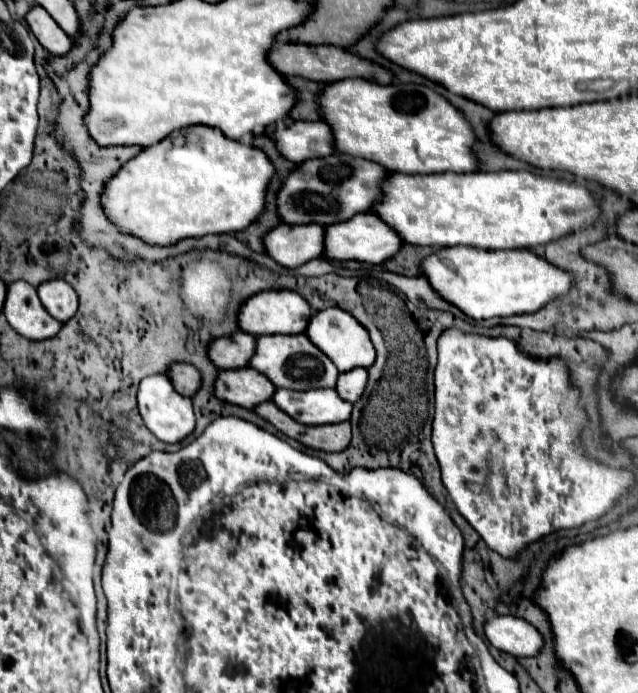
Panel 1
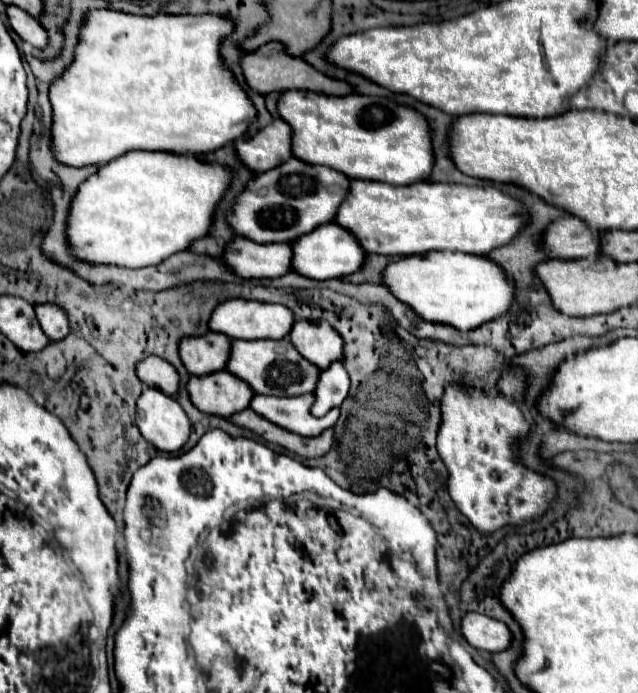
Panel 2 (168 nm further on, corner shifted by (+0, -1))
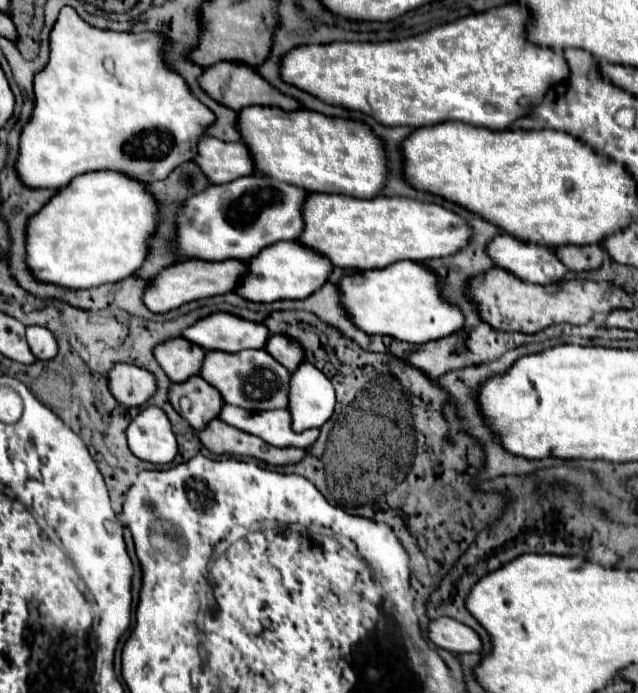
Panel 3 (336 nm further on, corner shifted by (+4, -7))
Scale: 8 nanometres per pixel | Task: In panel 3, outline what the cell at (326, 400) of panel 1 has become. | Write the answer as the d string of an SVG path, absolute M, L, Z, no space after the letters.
M224 405L218 413L218 419L244 433L256 435L274 447L308 449L318 439L318 433L320 433L318 429L294 433L290 427L290 413L286 409L276 409L270 413L250 413L234 405Z

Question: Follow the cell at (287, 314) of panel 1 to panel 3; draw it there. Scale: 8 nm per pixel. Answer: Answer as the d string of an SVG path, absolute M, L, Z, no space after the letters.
M214 313L184 329L182 337L194 341L204 351L212 351L212 347L262 349L270 333L260 323L244 321L230 313Z

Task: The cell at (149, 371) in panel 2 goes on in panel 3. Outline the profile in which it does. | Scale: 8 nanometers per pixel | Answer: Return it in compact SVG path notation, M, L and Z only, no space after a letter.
M118 363L108 371L106 377L112 397L126 409L142 407L156 391L154 375L136 365Z

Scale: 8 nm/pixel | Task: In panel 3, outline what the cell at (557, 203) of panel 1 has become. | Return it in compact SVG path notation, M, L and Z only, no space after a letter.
M310 193L302 205L304 229L298 243L328 257L340 269L378 269L396 261L424 261L448 257L470 239L470 227L452 211L404 197L354 199L346 195Z

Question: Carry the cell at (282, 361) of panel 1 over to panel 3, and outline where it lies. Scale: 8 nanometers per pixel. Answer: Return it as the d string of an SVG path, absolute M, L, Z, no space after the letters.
M250 349L250 351L240 351L240 353L208 351L198 375L206 379L208 385L218 389L222 395L222 401L228 405L242 407L246 411L288 407L290 373L278 361L274 361L264 349Z

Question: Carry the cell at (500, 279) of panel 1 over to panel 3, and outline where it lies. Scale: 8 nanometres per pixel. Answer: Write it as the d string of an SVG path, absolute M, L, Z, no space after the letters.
M398 261L386 269L368 269L354 275L344 275L338 281L340 305L346 309L348 319L366 335L388 335L396 341L426 343L446 337L462 329L462 311L448 305L440 297L442 279L414 261Z

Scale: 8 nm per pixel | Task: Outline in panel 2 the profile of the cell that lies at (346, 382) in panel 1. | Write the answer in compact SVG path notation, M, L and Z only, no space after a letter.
M336 361L320 373L318 387L314 391L316 403L312 407L312 415L322 417L332 407L340 407L340 403L346 399L348 391L350 391L350 377L346 375L346 367L342 367L342 363Z

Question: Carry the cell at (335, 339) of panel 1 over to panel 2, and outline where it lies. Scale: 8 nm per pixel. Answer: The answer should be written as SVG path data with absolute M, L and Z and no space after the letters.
M296 321L290 331L294 347L320 369L330 367L334 361L342 361L342 335L326 321Z

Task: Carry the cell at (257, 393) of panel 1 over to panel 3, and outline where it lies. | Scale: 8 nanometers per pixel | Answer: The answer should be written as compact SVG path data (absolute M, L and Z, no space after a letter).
M198 375L184 383L172 383L168 389L168 401L174 411L196 431L204 429L212 419L216 419L222 407L220 393Z

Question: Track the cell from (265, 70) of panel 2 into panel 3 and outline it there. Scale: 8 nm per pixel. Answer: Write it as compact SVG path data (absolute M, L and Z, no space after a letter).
M218 63L218 65L210 65L204 69L204 73L198 77L198 83L200 87L204 89L206 95L210 95L216 103L232 109L232 111L240 111L244 107L250 107L250 105L260 105L260 107L278 107L278 109L284 109L284 111L294 111L298 109L298 103L288 97L288 95L282 95L280 91L276 91L274 87L270 87L252 67L248 65L242 65L242 63Z

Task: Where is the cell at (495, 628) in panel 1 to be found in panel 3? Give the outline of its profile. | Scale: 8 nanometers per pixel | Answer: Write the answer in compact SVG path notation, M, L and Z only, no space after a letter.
M438 617L428 625L428 639L450 653L476 653L482 649L482 641L478 635L462 625L460 621L452 621L450 617Z

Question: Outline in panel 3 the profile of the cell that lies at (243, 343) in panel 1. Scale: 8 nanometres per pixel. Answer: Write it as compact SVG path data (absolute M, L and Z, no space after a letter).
M184 337L158 343L152 349L152 353L172 383L182 383L192 375L198 375L204 359L204 349L200 349Z

